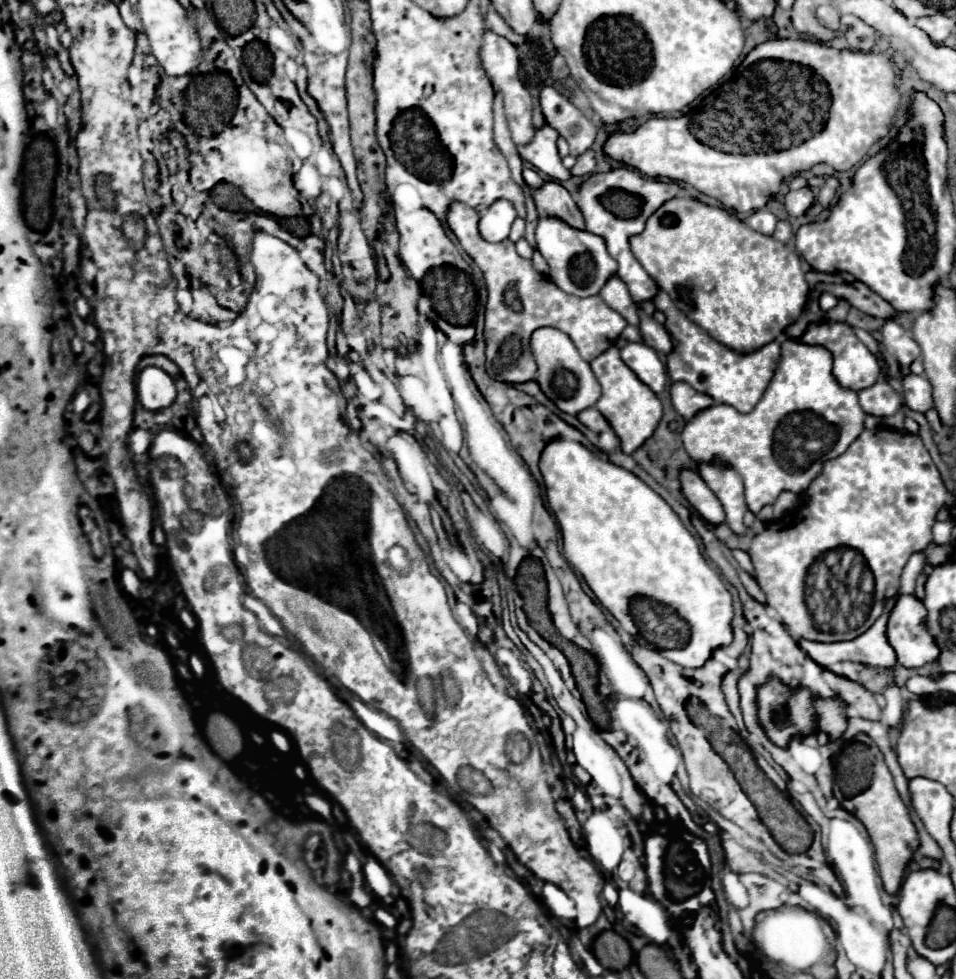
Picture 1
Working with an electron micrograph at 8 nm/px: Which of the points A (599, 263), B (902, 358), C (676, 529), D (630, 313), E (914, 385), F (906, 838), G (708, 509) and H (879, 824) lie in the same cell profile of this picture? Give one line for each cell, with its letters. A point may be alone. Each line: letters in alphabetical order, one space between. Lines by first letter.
A
B
C
D
E
F H
G

